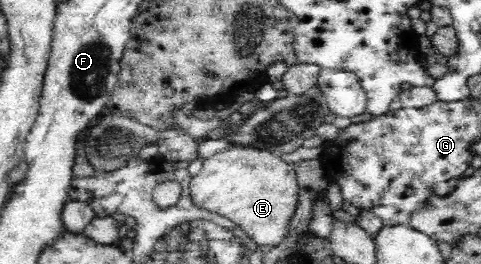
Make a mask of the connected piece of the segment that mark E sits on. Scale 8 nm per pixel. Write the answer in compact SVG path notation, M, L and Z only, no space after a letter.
M231 146L209 158L203 159L203 168L198 175L192 177L188 188L192 204L200 210L211 211L221 218L240 227L249 235L256 245L273 248L287 237L291 219L298 207L299 185L296 181L296 167L281 159L281 155L251 146Z

